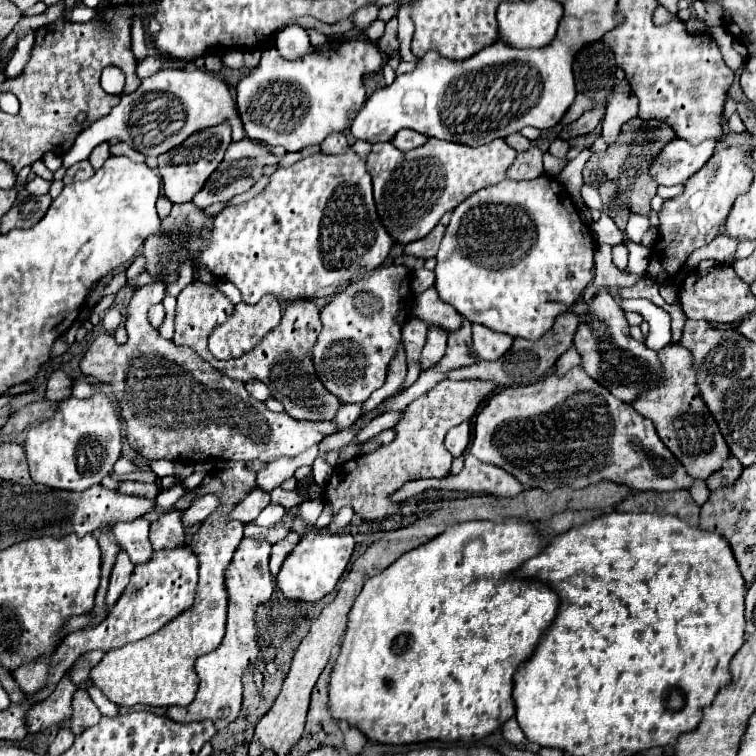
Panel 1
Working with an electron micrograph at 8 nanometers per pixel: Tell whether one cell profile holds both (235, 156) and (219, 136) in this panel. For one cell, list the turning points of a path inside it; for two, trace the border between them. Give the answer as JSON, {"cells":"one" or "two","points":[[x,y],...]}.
{"cells":"two","points":[[192,202],[192,199],[203,189],[208,177],[216,171],[218,165],[224,160],[226,151],[233,142]]}

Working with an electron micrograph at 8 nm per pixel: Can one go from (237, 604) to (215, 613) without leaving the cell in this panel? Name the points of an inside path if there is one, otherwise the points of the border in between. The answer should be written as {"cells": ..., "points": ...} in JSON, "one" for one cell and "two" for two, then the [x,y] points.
{"cells":"two","points":[[198,691],[200,678],[196,673],[195,664],[200,657],[215,651],[223,641],[228,610],[225,572],[243,537]]}

